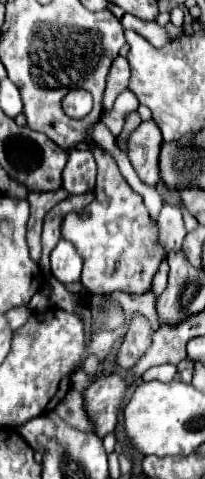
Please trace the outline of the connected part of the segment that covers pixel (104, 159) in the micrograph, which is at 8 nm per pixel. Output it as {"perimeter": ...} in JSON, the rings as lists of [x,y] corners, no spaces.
{"perimeter":[[[100,146],[94,152],[98,164],[98,180],[94,188],[94,200],[80,212],[70,212],[62,224],[62,238],[72,242],[80,256],[84,256],[84,268],[80,282],[90,294],[110,294],[114,290],[128,292],[128,294],[144,294],[152,286],[152,278],[156,274],[158,264],[166,256],[166,252],[156,244],[158,240],[158,226],[150,220],[148,210],[142,202],[142,196],[136,194],[128,182],[122,178],[114,158],[106,154]]]}

